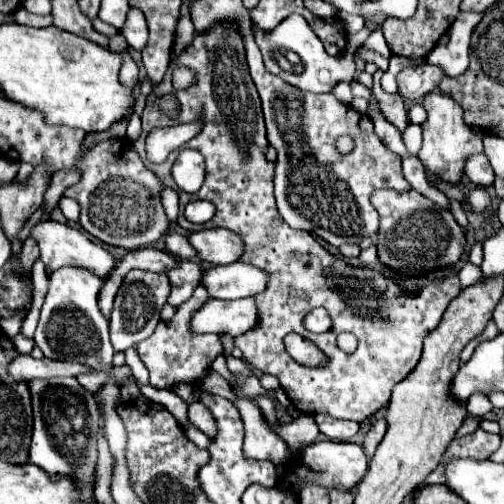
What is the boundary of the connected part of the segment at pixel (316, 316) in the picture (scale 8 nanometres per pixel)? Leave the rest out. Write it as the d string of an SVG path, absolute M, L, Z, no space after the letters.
M315 308L315 310L311 310L311 312L305 316L303 324L305 324L305 328L307 328L309 332L323 333L331 328L331 318L329 318L329 314L327 314L323 308Z

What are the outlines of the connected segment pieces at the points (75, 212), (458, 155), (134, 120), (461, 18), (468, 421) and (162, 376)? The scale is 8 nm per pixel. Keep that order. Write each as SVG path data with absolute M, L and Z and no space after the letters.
M61 198L61 200L59 200L59 210L63 212L63 216L65 216L67 220L77 222L77 218L79 218L79 204L77 204L77 202L73 202L71 198Z
M433 92L423 100L423 106L425 106L429 118L423 122L423 146L419 150L419 158L425 164L427 180L429 180L429 184L435 184L433 178L439 178L439 180L445 180L455 186L463 180L467 158L483 152L483 142L465 124L461 106L457 106L457 102L453 102L453 98L449 98L447 94Z
M133 113L129 123L130 124L127 127L126 136L133 141L139 138L139 136L141 135L141 118L136 113Z
M461 12L451 30L449 30L449 44L447 46L437 46L429 56L427 62L429 64L437 64L445 70L447 76L459 76L461 72L465 72L465 68L469 66L469 40L471 40L471 32L477 26L479 18L483 14L471 14L471 12Z
M471 414L466 416L465 421L455 434L455 438L460 438L468 434L472 434L479 427L479 421L477 421Z
M197 286L193 296L177 308L173 320L159 322L155 332L143 342L139 342L137 352L149 370L149 376L151 376L149 384L153 388L173 390L173 386L177 386L179 382L195 386L199 378L205 374L205 370L209 370L213 360L223 352L221 340L217 338L217 334L193 334L193 330L189 330L189 318L193 310L199 310L207 300L209 300L209 292L205 290L205 286Z

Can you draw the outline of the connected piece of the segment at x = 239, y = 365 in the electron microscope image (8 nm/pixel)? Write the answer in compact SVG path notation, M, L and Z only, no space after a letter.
M227 356L227 368L231 370L231 372L235 372L235 374L249 374L249 376L253 376L253 370L243 362L243 360L237 360L237 358L233 358L233 356Z

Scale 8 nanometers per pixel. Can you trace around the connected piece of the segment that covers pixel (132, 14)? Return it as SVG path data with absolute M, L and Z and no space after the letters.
M131 8L129 14L127 14L127 22L121 28L121 34L127 38L131 48L143 50L143 46L147 44L147 22L145 22L145 16Z

